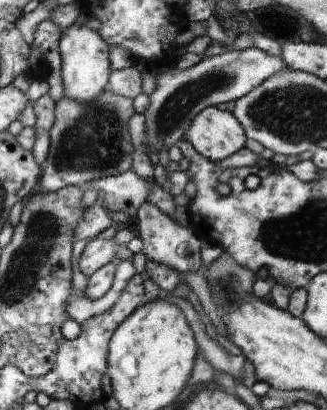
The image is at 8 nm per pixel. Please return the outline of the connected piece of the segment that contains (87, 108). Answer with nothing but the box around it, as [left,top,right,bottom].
[40,90,134,194]

